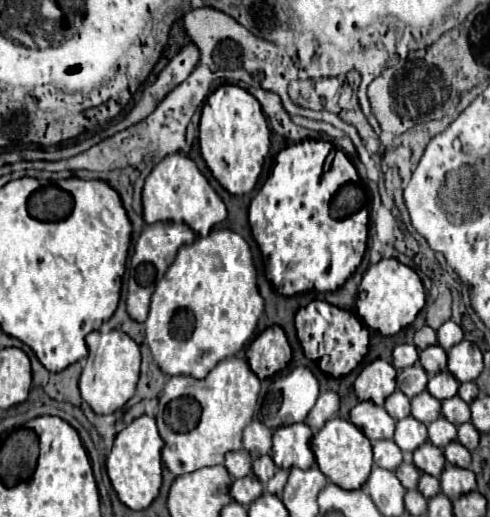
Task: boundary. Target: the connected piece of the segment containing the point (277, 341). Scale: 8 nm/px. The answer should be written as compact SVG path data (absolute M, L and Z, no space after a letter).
M279 326L263 330L247 348L247 362L251 370L263 380L281 372L291 360L291 346Z

